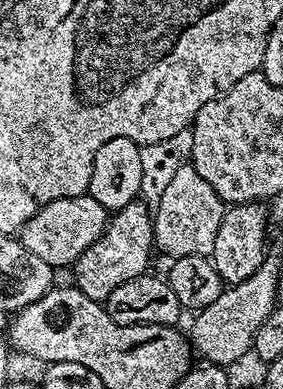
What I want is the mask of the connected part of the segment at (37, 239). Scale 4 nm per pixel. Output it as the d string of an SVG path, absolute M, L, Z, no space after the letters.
M64 197L55 199L41 208L19 230L19 240L27 251L39 255L43 263L54 267L72 266L105 229L107 211L94 197Z

